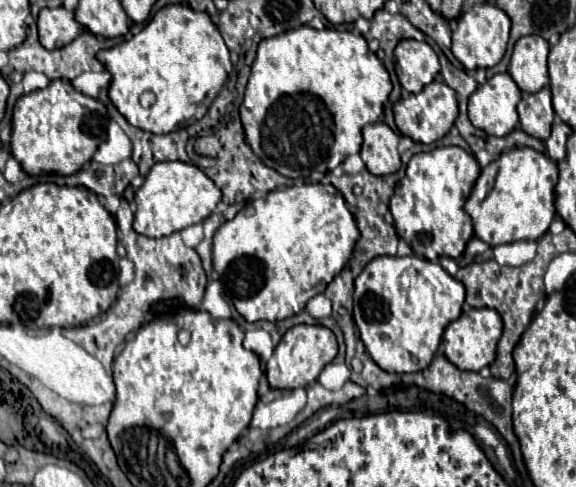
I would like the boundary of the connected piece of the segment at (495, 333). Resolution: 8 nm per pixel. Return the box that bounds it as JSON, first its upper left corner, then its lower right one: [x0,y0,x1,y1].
[442,308,502,372]

